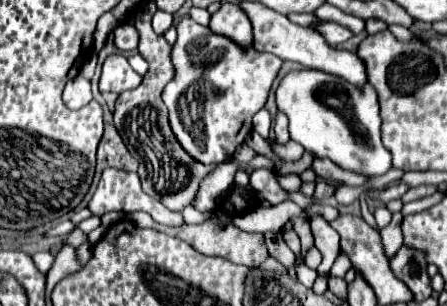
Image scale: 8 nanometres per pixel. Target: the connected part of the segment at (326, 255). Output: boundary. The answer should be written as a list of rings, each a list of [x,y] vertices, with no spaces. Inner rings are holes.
[[[323,215],[311,217],[311,231],[313,231],[313,237],[315,237],[315,247],[323,255],[323,261],[317,269],[317,273],[327,273],[331,269],[337,253],[339,253],[339,235]]]

